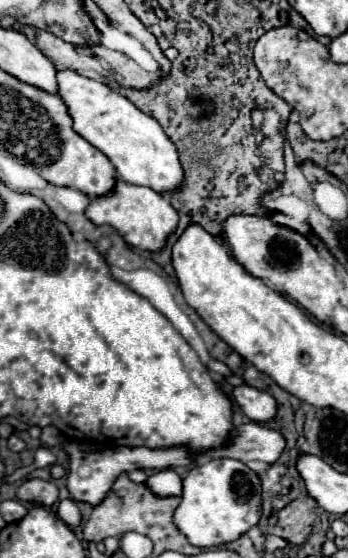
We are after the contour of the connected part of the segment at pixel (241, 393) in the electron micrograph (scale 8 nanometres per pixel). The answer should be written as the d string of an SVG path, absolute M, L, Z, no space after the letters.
M245 384L245 386L237 386L233 390L233 396L241 406L241 410L245 412L245 416L253 422L265 424L271 422L273 416L277 416L277 400L263 390Z

